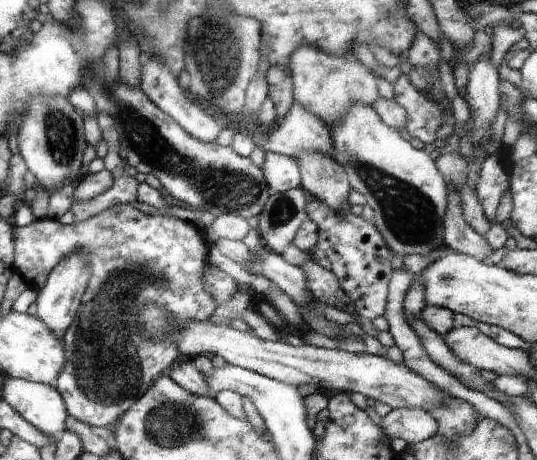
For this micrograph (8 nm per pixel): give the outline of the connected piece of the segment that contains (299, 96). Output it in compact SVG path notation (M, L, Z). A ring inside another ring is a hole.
M300 43L299 47L296 48L290 56L288 69L293 79L293 98L295 101L301 103L305 108L309 108L328 128L334 124L339 124L346 110L352 104L355 104L355 102L362 102L363 104L373 107L376 99L381 97L377 88L377 77L370 72L367 66L364 66L360 61L351 57L333 56L316 47L314 44Z

